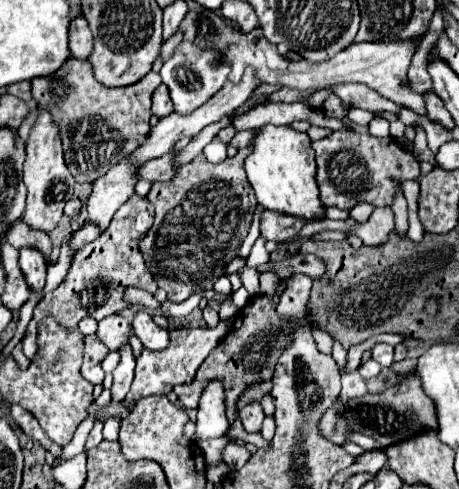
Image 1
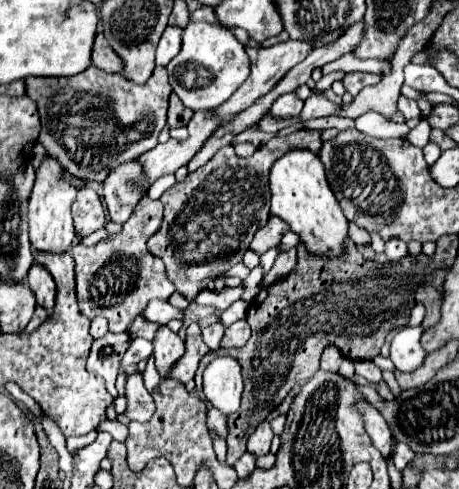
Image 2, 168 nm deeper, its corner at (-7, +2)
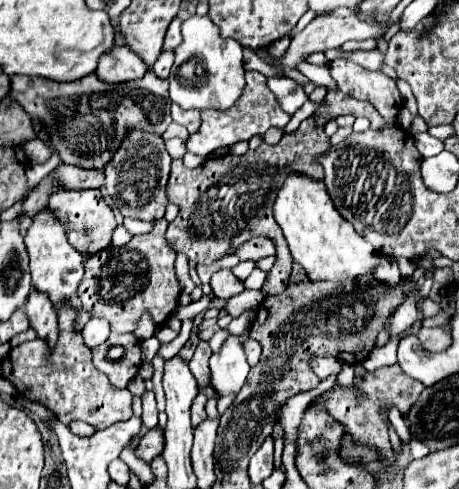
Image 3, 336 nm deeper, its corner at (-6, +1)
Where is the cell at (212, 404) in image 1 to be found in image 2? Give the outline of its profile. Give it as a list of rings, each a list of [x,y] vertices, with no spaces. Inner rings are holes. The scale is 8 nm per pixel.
[[[233,356],[215,358],[203,372],[203,394],[225,416],[239,410],[243,392],[241,366]]]

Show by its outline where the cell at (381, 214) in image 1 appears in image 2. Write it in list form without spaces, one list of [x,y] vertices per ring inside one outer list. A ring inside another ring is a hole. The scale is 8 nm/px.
[[[393,238],[393,240],[385,242],[385,254],[389,256],[391,262],[399,262],[401,258],[405,258],[409,254],[407,244],[397,240],[397,238]]]

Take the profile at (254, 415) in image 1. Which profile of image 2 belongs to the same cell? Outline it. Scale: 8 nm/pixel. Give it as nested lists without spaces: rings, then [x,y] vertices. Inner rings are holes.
[[[269,420],[267,422],[261,422],[255,430],[255,434],[251,434],[249,438],[249,444],[247,444],[247,452],[253,454],[255,458],[261,458],[265,454],[269,454],[269,448],[271,448],[271,440],[273,440],[273,430],[269,426]]]

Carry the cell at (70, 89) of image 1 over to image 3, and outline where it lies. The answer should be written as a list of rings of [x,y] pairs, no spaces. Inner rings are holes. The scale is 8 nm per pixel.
[[[146,71],[142,79],[126,83],[106,83],[96,73],[70,83],[14,75],[10,97],[44,125],[48,145],[60,155],[62,163],[82,169],[102,169],[114,157],[122,139],[126,139],[126,131],[142,125],[142,129],[146,127],[144,131],[162,135],[172,123],[168,81],[158,79],[152,71]]]

